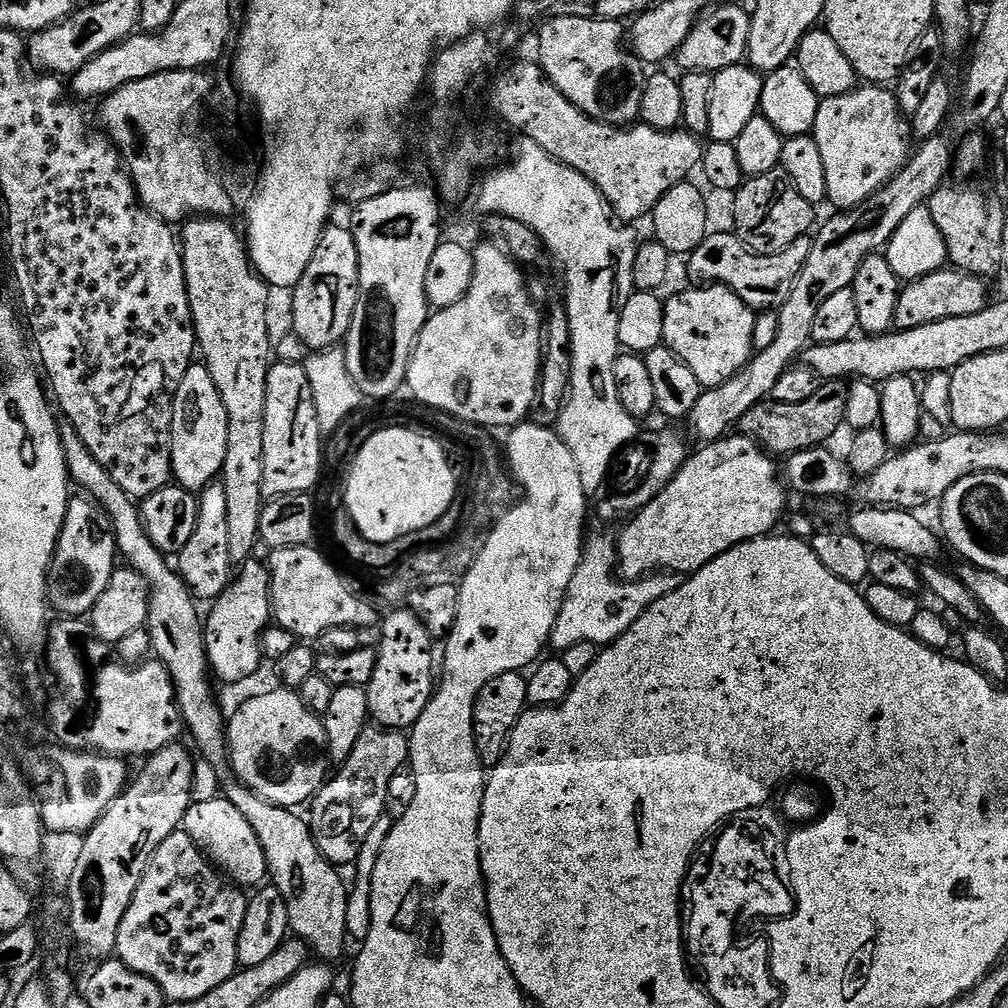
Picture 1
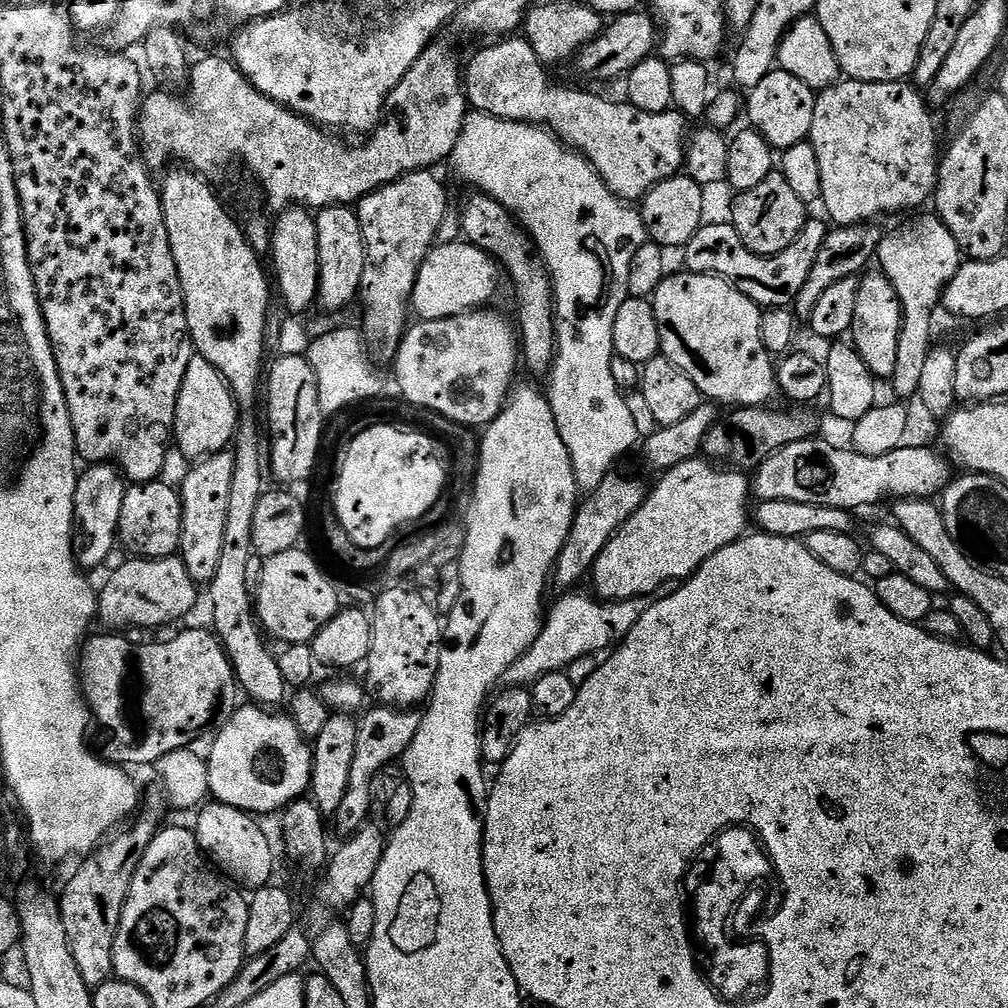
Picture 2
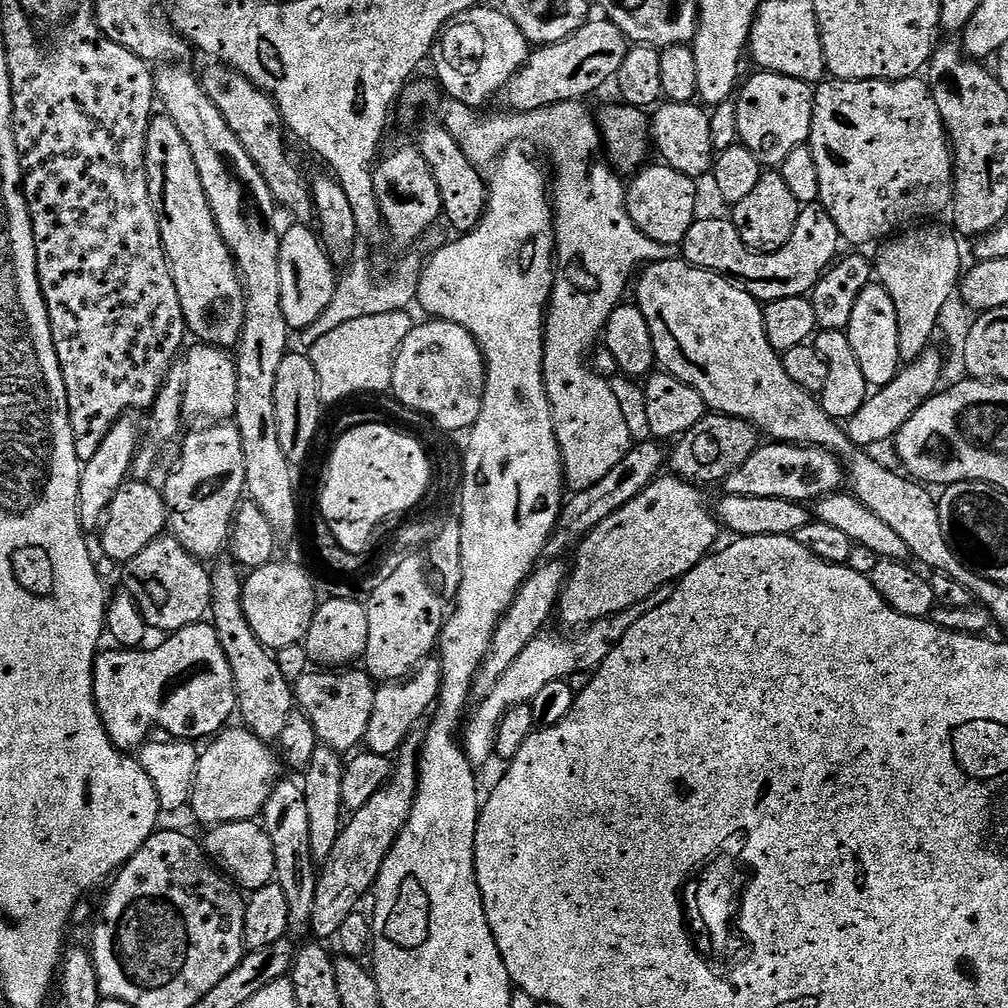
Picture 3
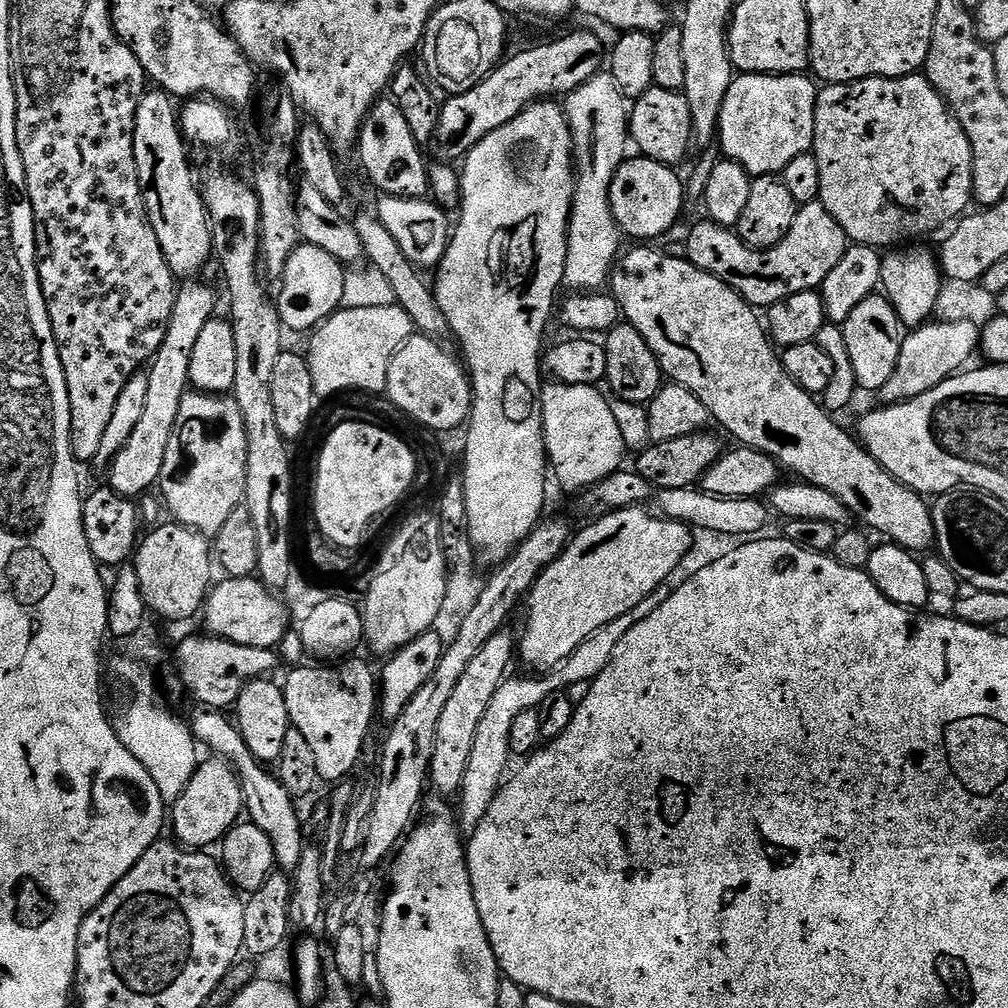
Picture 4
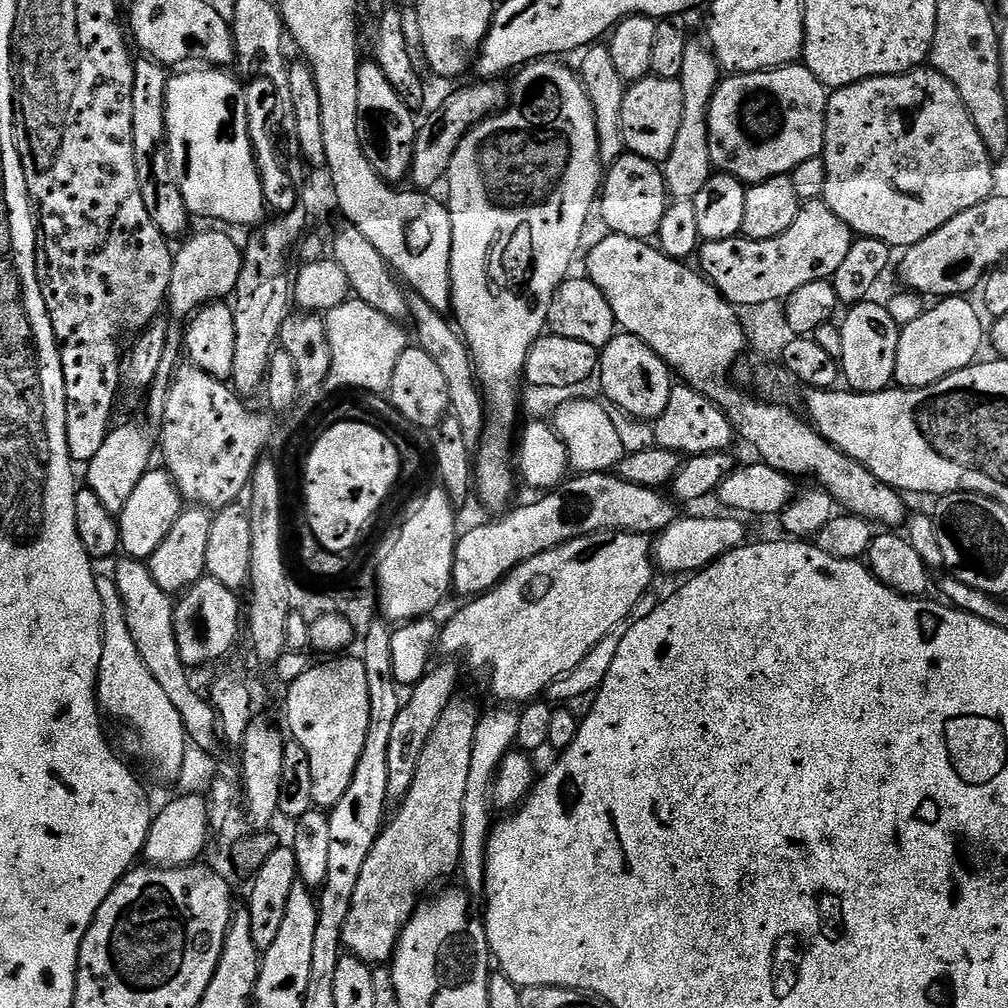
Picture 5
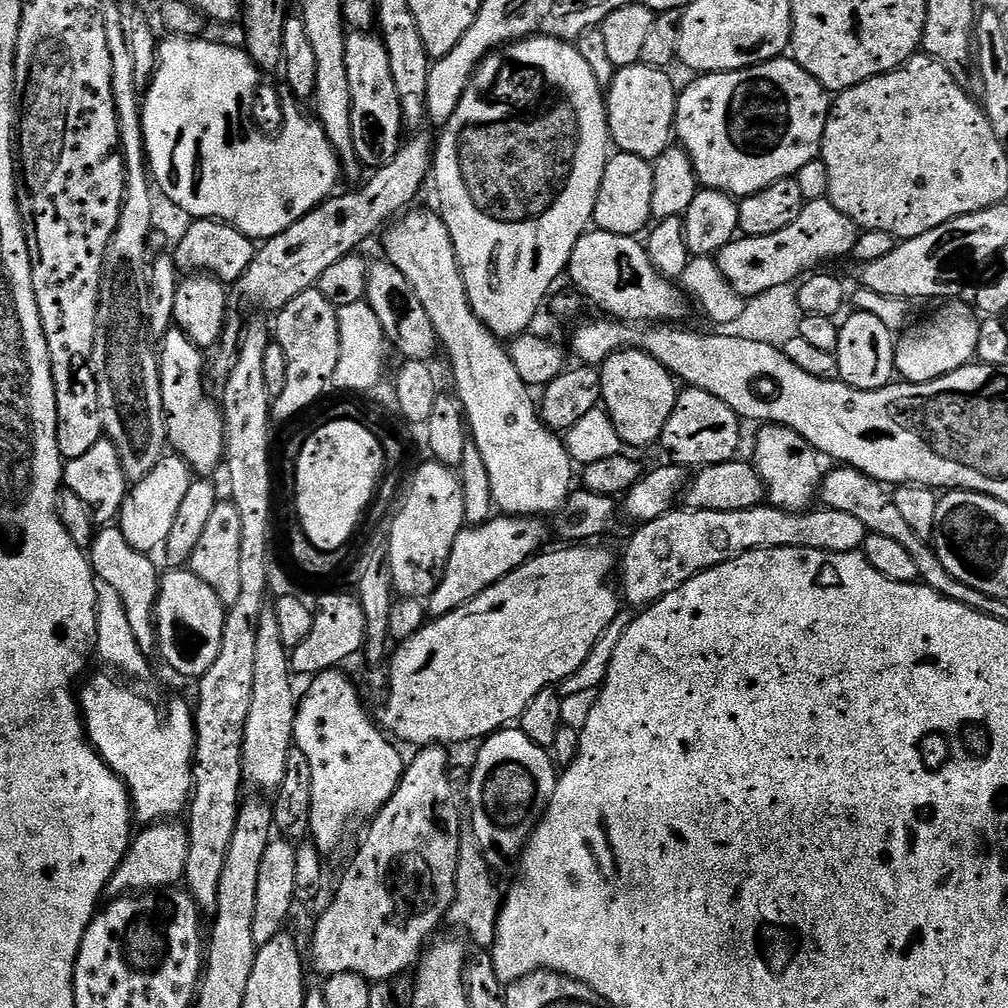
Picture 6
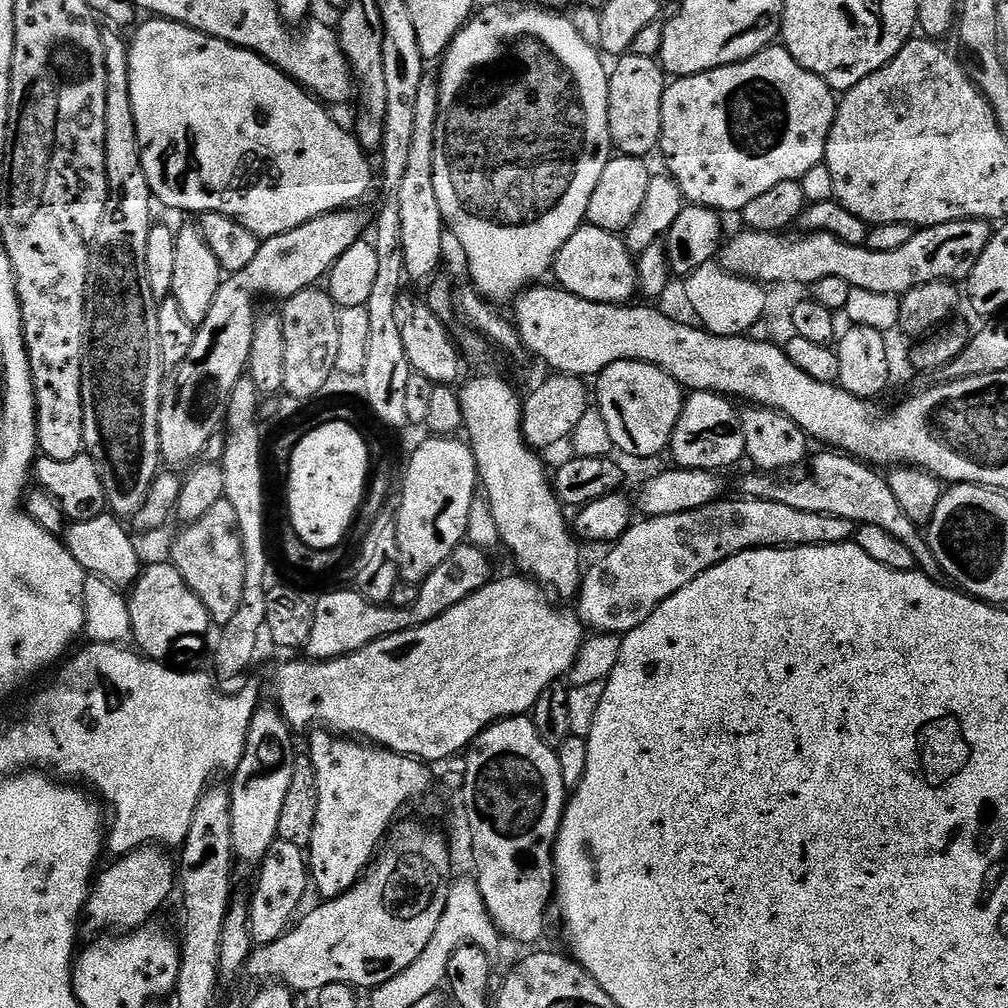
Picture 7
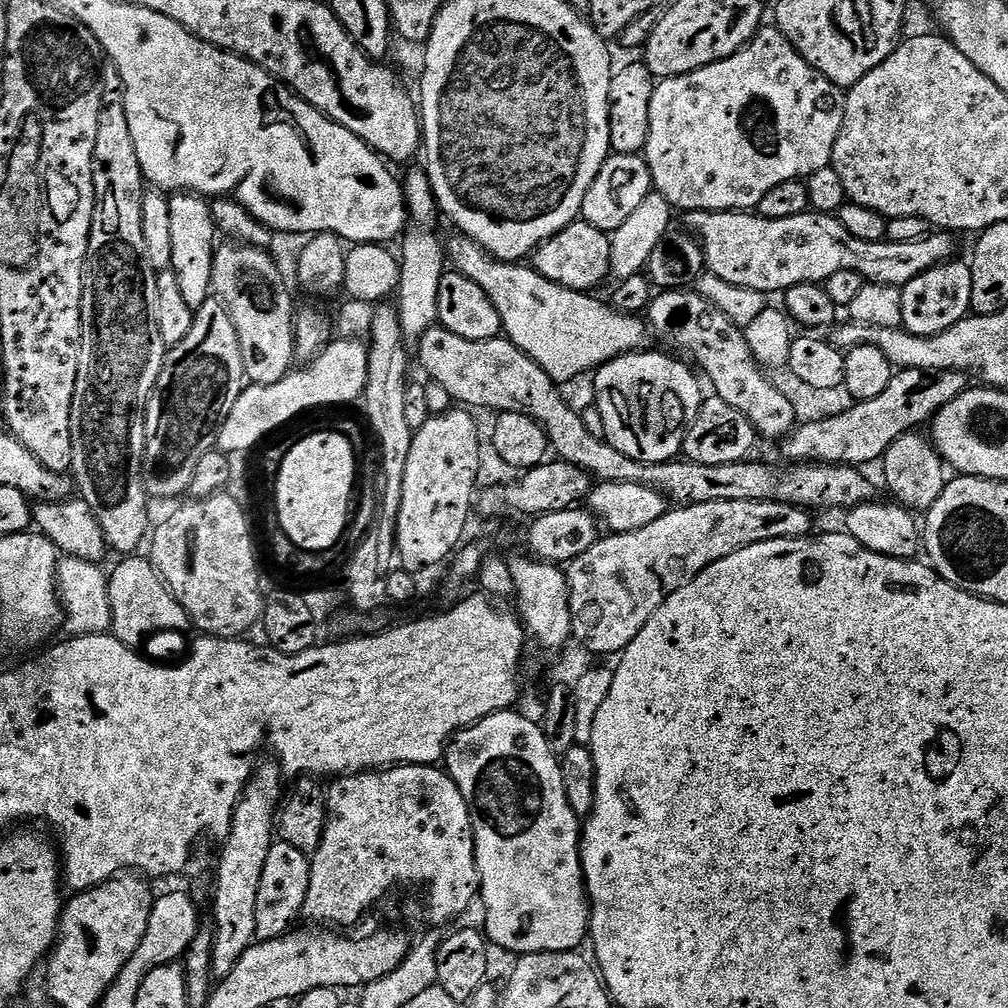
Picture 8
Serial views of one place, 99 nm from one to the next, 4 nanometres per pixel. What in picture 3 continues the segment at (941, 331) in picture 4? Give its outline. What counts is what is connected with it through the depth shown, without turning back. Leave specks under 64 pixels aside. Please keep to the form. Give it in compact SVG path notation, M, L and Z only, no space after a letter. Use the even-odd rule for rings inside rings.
M929 348L916 360L903 365L894 381L869 395L867 402L858 410L854 418L847 421L848 437L857 447L865 450L875 448L874 446L886 440L891 441L925 401L936 394L941 376L942 358L934 348Z

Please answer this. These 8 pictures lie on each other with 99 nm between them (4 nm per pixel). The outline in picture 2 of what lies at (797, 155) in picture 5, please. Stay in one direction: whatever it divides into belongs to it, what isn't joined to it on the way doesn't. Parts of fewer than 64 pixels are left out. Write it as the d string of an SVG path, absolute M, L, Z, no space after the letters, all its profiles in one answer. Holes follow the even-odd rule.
M773 70L762 78L758 86L754 86L746 96L747 123L766 138L766 142L774 150L783 150L803 144L811 137L814 122L814 106L817 93L812 91L806 82L798 82L794 74L783 70Z

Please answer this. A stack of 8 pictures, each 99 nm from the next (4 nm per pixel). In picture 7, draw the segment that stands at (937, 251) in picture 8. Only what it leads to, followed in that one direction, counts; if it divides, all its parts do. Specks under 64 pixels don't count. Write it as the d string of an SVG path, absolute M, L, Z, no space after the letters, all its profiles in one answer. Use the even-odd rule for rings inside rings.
M955 220L913 231L910 242L898 246L898 250L871 252L867 246L850 246L829 232L792 236L740 230L732 241L729 239L723 245L722 264L734 275L759 281L764 286L784 282L811 286L822 278L842 278L842 282L858 290L901 297L926 282L967 281L970 270L974 270L974 262L982 258L982 250L986 250L993 231L993 225L987 220Z

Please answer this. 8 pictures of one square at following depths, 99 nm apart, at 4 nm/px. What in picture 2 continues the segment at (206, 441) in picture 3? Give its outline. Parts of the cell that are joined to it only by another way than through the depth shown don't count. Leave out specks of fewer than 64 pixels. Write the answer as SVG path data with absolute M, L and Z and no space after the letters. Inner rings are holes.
M225 450L222 452L215 452L212 456L206 456L203 460L193 463L192 468L188 472L188 477L184 480L184 485L179 485L178 491L180 493L180 501L182 502L182 534L180 535L180 546L178 549L178 555L181 560L184 561L186 570L190 570L190 578L195 582L197 586L207 586L211 584L214 578L214 573L218 571L218 561L222 554L222 534L226 530L226 509L230 503L230 482L234 482L234 458L231 451Z

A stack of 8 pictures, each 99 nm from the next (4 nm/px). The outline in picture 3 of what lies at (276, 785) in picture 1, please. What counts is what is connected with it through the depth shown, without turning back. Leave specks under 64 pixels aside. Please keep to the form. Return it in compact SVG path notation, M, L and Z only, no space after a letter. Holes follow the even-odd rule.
M243 726L223 729L211 741L208 749L200 752L200 761L196 767L196 777L192 783L192 799L190 809L196 815L196 820L205 826L213 826L222 823L238 822L239 820L255 821L261 815L274 790L274 786L282 779L282 760L277 749L267 740L258 739L251 730Z

